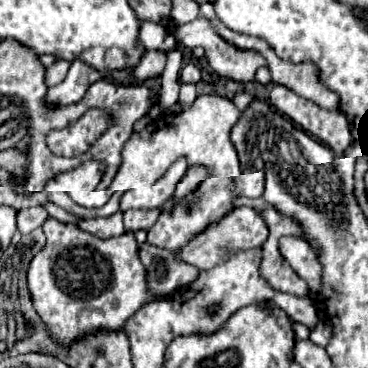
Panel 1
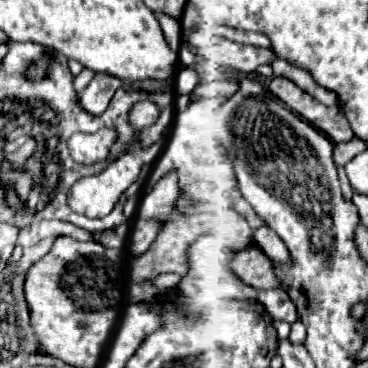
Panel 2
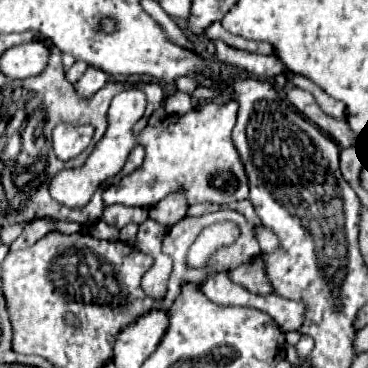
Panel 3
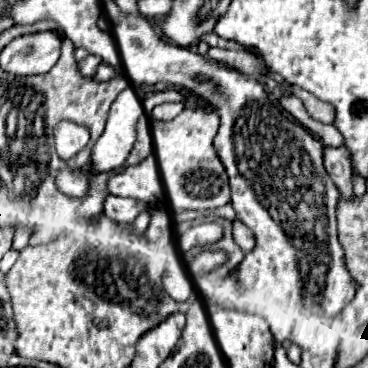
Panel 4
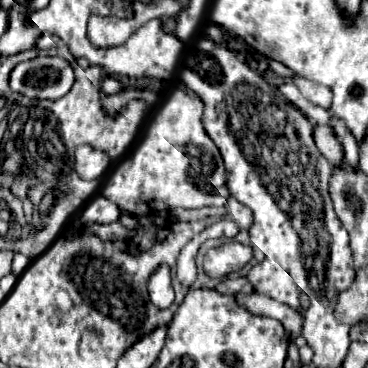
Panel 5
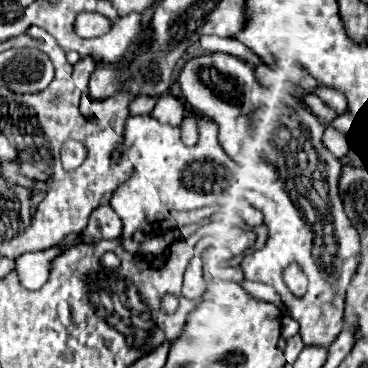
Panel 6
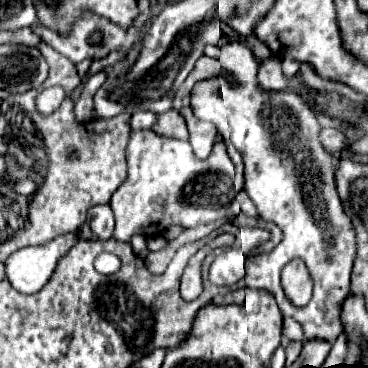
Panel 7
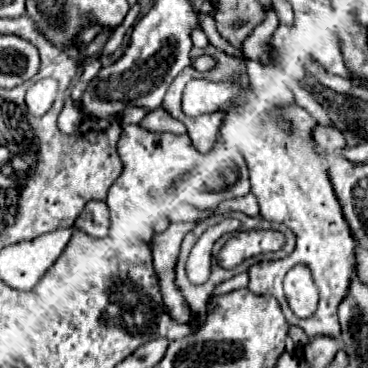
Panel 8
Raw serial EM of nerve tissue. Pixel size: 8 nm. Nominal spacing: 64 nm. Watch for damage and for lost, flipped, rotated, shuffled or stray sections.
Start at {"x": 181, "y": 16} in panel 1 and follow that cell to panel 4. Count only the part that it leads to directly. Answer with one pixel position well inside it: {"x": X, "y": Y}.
{"x": 154, "y": 7}

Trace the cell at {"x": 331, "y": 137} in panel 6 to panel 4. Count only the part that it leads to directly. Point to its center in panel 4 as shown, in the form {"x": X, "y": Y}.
{"x": 338, "y": 161}

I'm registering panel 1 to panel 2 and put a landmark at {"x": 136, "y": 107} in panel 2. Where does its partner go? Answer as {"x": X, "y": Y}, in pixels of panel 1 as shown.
{"x": 113, "y": 100}

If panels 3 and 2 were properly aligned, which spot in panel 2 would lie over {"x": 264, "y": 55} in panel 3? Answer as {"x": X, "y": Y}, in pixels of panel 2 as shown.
{"x": 252, "y": 47}

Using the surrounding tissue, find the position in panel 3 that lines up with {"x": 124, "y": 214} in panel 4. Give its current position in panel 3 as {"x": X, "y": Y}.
{"x": 115, "y": 220}

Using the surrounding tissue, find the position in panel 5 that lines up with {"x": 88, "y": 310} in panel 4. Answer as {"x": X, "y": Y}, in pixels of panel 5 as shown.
{"x": 72, "y": 314}

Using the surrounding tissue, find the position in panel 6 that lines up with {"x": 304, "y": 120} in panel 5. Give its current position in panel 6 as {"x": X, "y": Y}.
{"x": 319, "y": 125}

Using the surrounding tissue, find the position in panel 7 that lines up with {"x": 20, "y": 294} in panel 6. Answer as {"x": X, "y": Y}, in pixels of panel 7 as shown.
{"x": 17, "y": 294}

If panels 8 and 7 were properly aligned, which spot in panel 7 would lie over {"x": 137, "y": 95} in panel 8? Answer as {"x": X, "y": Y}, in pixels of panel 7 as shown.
{"x": 142, "y": 101}

